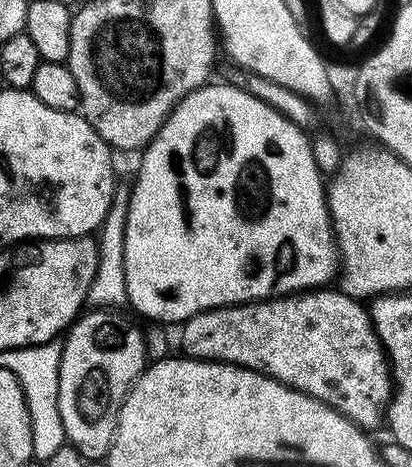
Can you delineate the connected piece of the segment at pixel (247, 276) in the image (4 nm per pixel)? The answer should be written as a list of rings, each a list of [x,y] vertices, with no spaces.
[[[205,83],[186,95],[172,108],[172,113],[162,123],[153,141],[143,150],[140,170],[132,181],[132,198],[126,219],[124,236],[124,270],[126,271],[127,304],[133,305],[152,323],[177,321],[183,323],[195,313],[217,309],[223,305],[242,305],[246,301],[267,301],[269,297],[286,297],[290,293],[303,293],[305,289],[319,289],[338,273],[336,234],[332,232],[332,218],[328,216],[326,181],[312,154],[309,134],[290,119],[283,117],[274,107],[262,103],[246,90],[233,83],[212,85]]]

